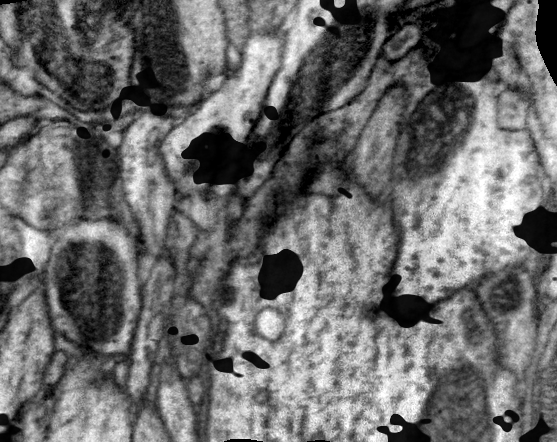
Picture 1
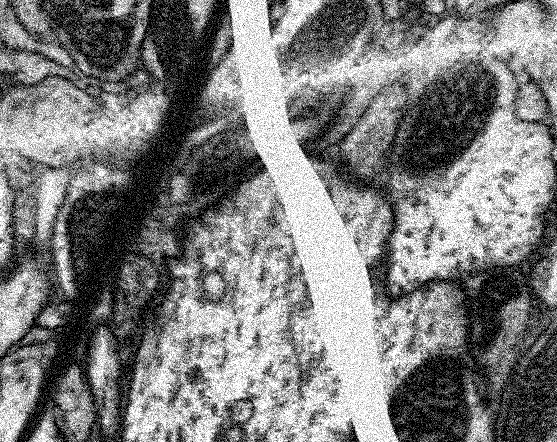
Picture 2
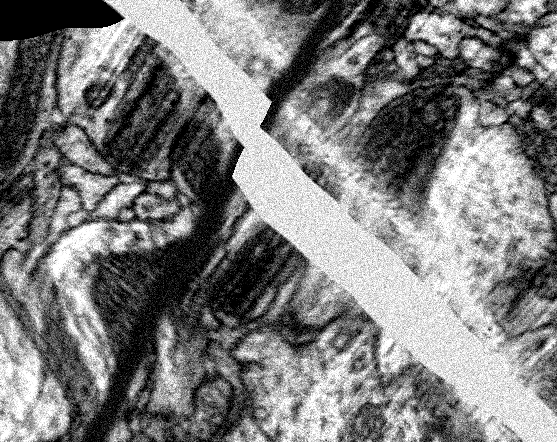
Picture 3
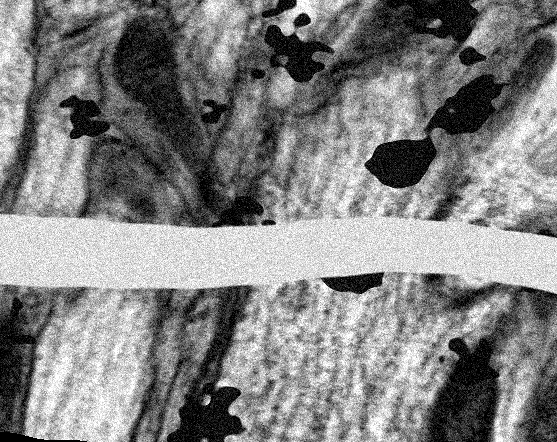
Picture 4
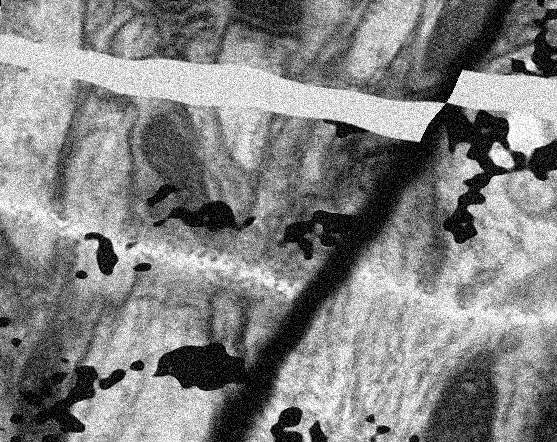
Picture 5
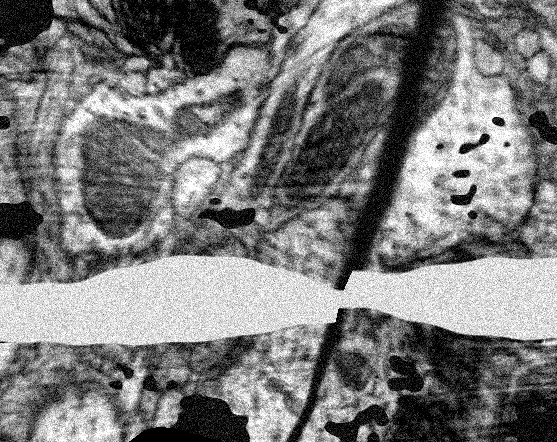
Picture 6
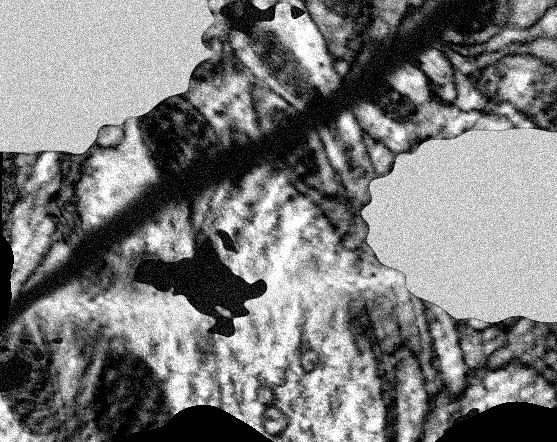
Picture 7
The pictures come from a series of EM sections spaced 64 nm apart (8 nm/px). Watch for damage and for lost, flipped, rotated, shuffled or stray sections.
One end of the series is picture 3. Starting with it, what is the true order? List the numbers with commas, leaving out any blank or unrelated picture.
3, 6, 7, 2, 1, 4, 5

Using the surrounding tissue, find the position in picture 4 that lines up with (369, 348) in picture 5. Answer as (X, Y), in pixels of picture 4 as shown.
(370, 331)

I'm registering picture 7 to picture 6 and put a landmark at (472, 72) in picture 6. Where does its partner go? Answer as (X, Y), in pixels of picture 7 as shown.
(132, 154)

